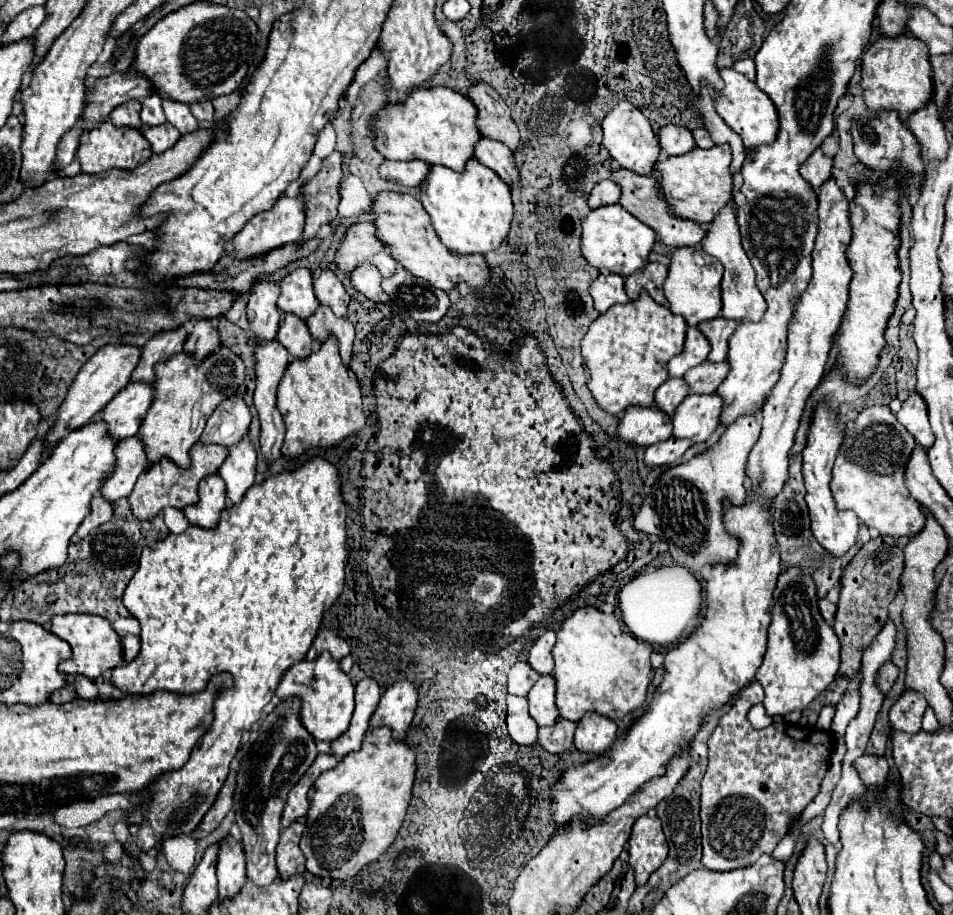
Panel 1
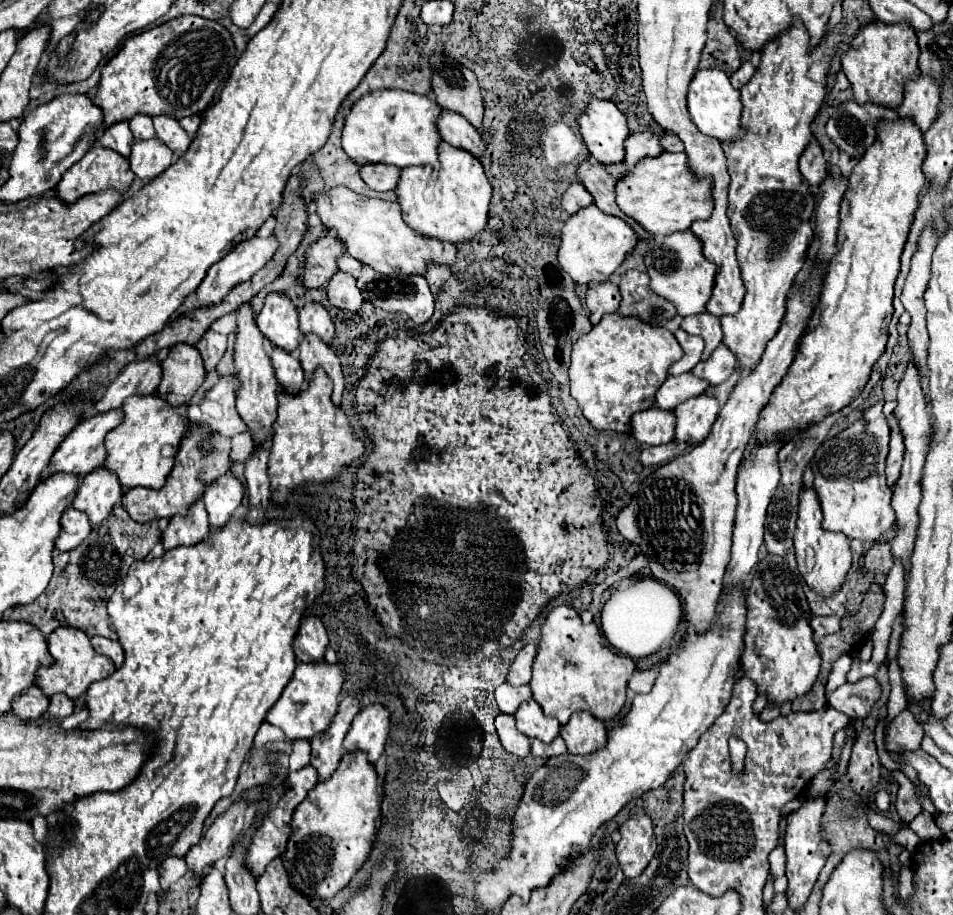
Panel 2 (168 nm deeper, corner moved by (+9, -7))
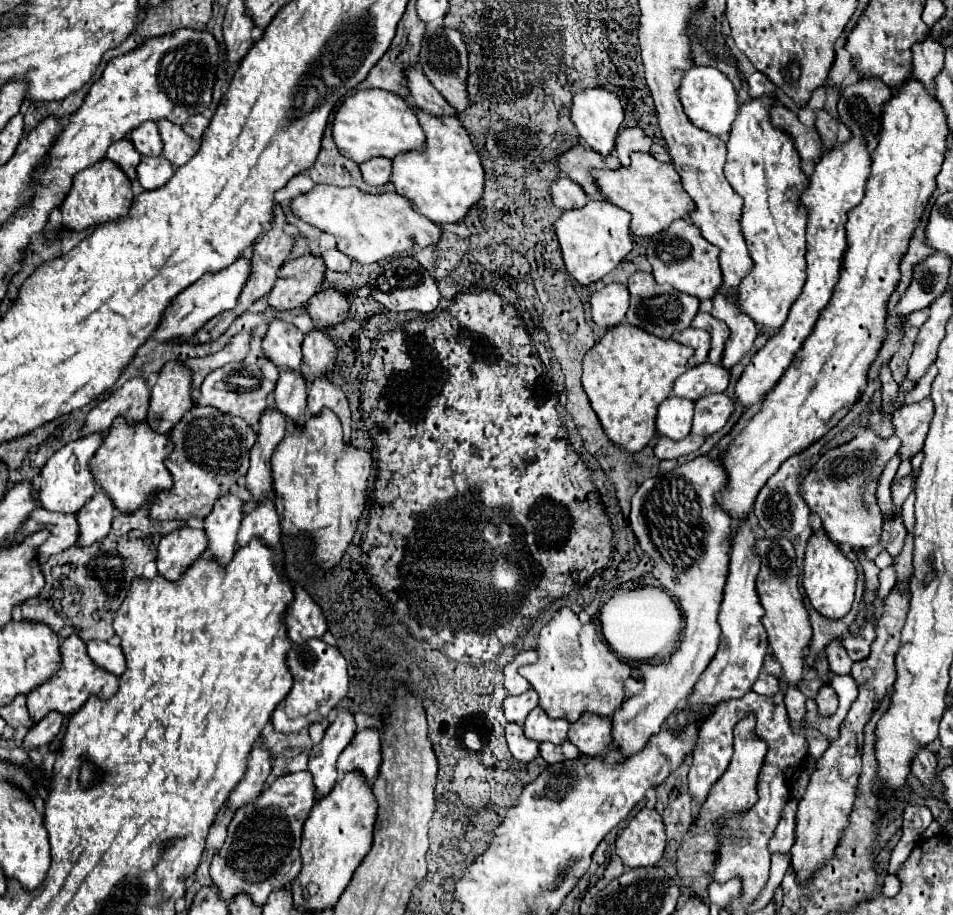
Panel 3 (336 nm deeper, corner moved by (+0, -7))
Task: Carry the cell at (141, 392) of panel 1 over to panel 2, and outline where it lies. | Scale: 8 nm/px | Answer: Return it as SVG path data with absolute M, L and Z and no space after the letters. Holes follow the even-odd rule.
M120 408L118 410L108 410L106 414L94 414L92 418L84 418L74 432L70 432L70 436L66 440L62 440L60 448L56 448L50 466L42 472L42 476L48 476L52 472L76 472L80 476L86 476L88 472L100 468L104 464L104 436L116 428L116 424L120 424Z

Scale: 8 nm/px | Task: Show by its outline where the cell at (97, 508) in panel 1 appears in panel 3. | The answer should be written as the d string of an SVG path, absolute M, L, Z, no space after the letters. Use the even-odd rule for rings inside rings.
M43 508L33 510L33 516L29 516L29 520L21 526L21 532L17 532L17 542L21 544L25 536L31 536L33 532L39 532L41 528L49 528L49 540L45 540L45 544L41 546L41 558L63 552L65 548L71 548L77 544L79 526L75 516L45 512Z

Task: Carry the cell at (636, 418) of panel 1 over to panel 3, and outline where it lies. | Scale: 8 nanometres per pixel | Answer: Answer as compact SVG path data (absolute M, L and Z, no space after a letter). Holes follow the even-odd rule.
M669 396L657 412L657 432L669 436L671 440L681 440L691 432L695 402L683 400L679 396Z

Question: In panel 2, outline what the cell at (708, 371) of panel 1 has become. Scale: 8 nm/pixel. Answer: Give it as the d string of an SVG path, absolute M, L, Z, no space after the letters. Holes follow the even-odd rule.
M720 344L720 346L712 352L712 356L710 356L708 360L698 362L696 368L692 368L690 372L692 372L694 376L706 380L708 386L714 388L714 386L722 384L722 382L734 372L734 368L736 368L736 358L734 358L734 354L732 354L724 344Z

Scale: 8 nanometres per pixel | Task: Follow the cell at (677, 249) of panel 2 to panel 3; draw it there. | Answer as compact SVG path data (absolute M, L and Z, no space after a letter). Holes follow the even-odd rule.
M675 220L661 236L651 236L647 246L647 260L653 268L653 276L657 284L671 284L679 292L695 296L699 300L713 298L717 288L721 286L721 268L717 260L719 252L713 244L703 240L699 228L693 226L691 220Z

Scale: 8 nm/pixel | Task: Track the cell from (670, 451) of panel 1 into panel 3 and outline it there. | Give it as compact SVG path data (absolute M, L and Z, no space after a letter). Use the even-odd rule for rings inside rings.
M689 434L683 440L669 440L667 436L659 436L653 452L659 460L673 460L695 452L703 442L705 442L703 436L693 436L693 434Z

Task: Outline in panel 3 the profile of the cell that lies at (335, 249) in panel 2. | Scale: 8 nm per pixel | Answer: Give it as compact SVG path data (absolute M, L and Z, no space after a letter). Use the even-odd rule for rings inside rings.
M303 256L285 262L277 272L277 282L269 292L269 306L283 312L305 306L319 290L325 276L325 264L319 256Z

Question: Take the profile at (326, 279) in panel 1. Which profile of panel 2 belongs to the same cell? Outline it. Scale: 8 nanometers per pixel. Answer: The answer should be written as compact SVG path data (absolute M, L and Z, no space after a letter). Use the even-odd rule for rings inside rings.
M306 302L306 306L300 310L300 330L304 334L314 332L330 344L334 338L334 322L328 308L320 302Z

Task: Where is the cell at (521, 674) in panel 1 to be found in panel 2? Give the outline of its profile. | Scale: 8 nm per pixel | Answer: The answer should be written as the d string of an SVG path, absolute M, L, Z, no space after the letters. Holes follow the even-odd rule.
M508 682L500 684L496 688L496 702L498 702L498 708L500 712L504 714L514 714L518 710L518 706L528 700L532 696L532 690L530 690L530 684L524 684L524 686L512 686Z

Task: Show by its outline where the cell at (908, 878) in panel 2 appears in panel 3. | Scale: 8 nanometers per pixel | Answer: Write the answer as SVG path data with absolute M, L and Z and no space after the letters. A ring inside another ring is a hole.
M887 874L885 876L885 882L883 882L883 888L881 888L881 894L887 896L887 898L893 898L899 890L901 890L901 882L897 880L897 876Z

